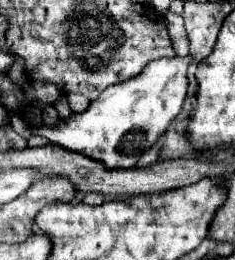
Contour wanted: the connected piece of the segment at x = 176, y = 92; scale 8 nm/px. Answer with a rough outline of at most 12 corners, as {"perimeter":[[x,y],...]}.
{"perimeter":[[190,55],[150,61],[86,111],[52,145],[134,167],[182,109]]}

